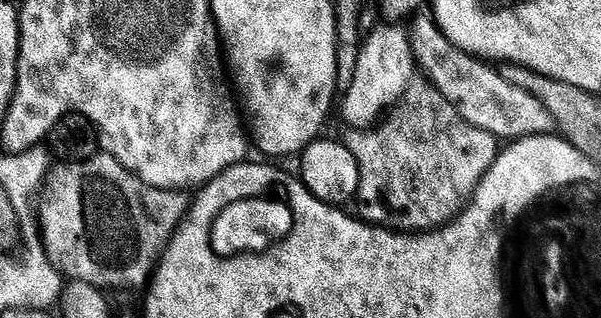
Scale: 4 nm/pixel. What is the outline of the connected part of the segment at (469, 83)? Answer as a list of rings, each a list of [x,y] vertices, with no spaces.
[[[421,22],[418,33],[414,32],[411,38],[413,53],[422,66],[424,63],[429,68],[430,82],[443,97],[447,95],[447,91],[455,93],[468,91],[473,92],[476,99],[464,99],[465,101],[491,101],[499,109],[503,109],[505,133],[499,137],[500,140],[519,140],[522,137],[552,134],[556,130],[555,121],[550,111],[543,105],[545,103],[542,98],[528,88],[523,89],[505,79],[493,69],[495,67],[492,64],[454,45],[434,22]]]

